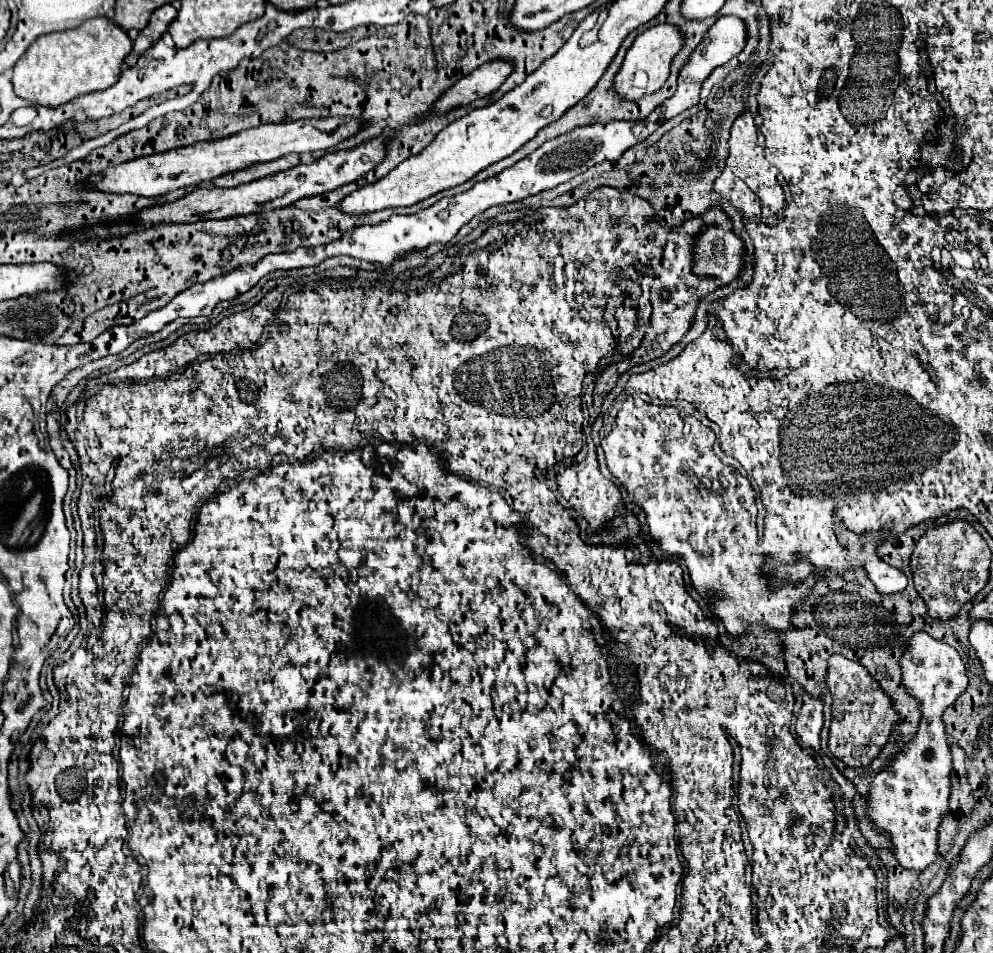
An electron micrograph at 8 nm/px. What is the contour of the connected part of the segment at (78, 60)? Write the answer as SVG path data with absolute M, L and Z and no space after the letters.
M106 17L84 21L76 29L38 37L14 65L14 91L18 97L46 107L58 107L70 99L108 89L120 77L120 65L132 51L132 41L124 29Z

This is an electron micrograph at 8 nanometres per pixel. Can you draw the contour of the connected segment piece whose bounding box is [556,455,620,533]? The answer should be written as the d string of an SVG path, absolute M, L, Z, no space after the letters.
M588 455L586 461L566 467L564 473L557 474L556 482L562 497L586 519L588 533L600 533L604 525L612 519L610 515L616 515L616 509L620 505L620 489L600 473L596 455Z

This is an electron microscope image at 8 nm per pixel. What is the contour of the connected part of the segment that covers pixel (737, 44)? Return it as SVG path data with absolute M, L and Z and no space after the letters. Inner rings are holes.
M732 15L720 17L712 25L712 29L706 33L706 37L702 39L702 43L696 47L696 51L692 53L690 61L682 67L680 77L678 77L678 91L676 91L674 97L670 97L663 103L664 109L669 107L669 110L674 111L678 115L678 113L682 113L688 107L698 105L702 83L708 79L708 75L714 71L714 67L720 67L720 65L728 63L732 57L736 57L744 49L746 41L748 41L748 29L746 29L746 23L742 19L732 17Z

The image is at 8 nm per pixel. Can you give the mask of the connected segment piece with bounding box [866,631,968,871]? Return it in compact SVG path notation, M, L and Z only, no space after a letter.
M918 631L906 641L900 669L902 685L906 687L906 693L918 701L922 719L908 745L896 753L886 769L872 777L866 815L874 825L874 831L892 841L898 863L904 869L922 871L936 859L938 825L948 813L952 755L946 741L942 713L964 693L968 677L956 649L944 641L932 639L926 631Z

